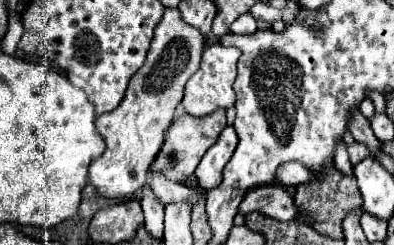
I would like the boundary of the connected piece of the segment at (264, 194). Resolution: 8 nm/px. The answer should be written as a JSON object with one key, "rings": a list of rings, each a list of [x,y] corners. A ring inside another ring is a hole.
{"rings":[[[278,184],[258,186],[246,194],[246,200],[242,200],[242,204],[240,204],[240,214],[250,214],[254,210],[258,210],[270,218],[284,220],[284,222],[294,220],[298,214],[294,198],[290,196],[288,190],[284,190]]]}

